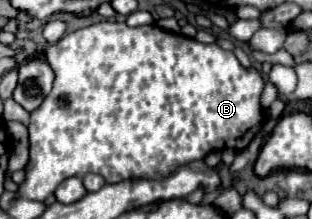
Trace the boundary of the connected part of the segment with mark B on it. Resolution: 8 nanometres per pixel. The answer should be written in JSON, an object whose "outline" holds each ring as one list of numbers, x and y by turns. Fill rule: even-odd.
{"outline":[[104,20,100,24,92,24,88,28,82,28,82,30,66,34,56,44,46,46,42,52,44,52,46,62,54,70,56,80,54,80,52,92,46,96,42,106,36,112,30,114,30,126,28,126,28,130,30,130,30,160,26,164,26,182,20,186,20,192,18,192,20,198,42,202,50,194,54,194,56,186,60,182,64,182,66,178,84,176,88,172,104,176,104,180,108,184,122,182,122,180,128,180,128,178,164,178,176,166,200,160,200,158,204,158,210,152,216,152,216,150,242,152,244,148,248,148,252,138,262,128,264,112,262,112,262,108,258,104,258,98,262,94,264,82,262,82,260,74,256,70,242,68,242,64,238,62,234,52,228,52,228,50,224,50,224,48,220,48,216,44,202,44,202,42,196,42,194,38,186,38,182,34,166,32,166,30,162,30,156,24,144,24,144,26,130,28,126,22]]}

